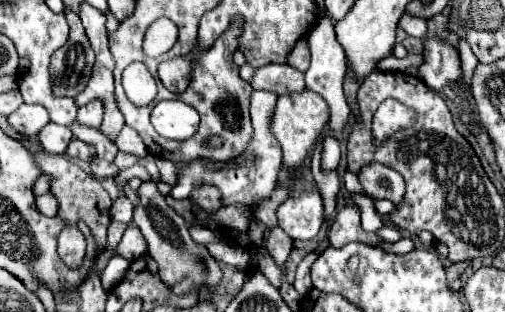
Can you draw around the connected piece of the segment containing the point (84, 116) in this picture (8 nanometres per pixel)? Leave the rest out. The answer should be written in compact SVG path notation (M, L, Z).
M92 101L92 103L88 103L88 105L84 105L84 107L78 109L76 121L78 121L78 123L84 123L86 127L96 127L96 129L100 129L100 125L102 125L102 115L104 115L102 103L100 103L100 101Z

